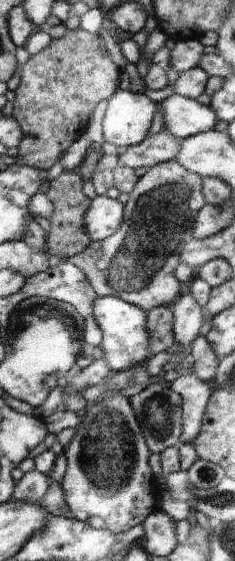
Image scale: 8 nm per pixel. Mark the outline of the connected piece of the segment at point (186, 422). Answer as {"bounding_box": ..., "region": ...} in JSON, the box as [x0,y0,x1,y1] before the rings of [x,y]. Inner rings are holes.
{"bounding_box":[171,369,213,442],"region":[[[191,369],[190,374],[181,376],[171,383],[172,390],[183,400],[183,442],[194,442],[199,436],[201,424],[209,404],[213,387],[199,381]]]}

